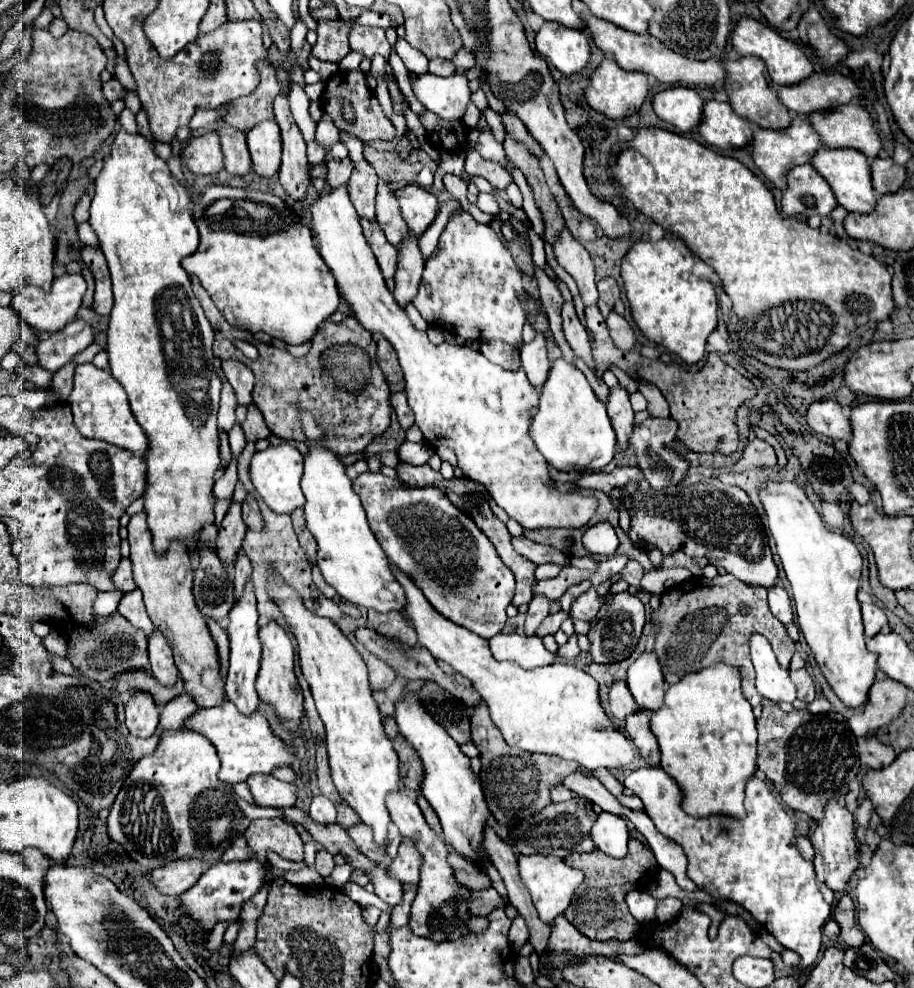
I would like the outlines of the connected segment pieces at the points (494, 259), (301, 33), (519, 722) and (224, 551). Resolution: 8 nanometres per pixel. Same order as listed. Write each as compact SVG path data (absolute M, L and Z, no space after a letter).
M456 211L448 221L446 229L440 235L436 251L428 257L426 269L420 281L420 289L412 303L420 311L420 315L428 321L428 325L452 331L466 341L504 341L512 347L522 343L522 325L526 321L526 313L522 309L520 297L524 295L522 273L516 267L510 251L504 247L502 239L490 225L478 223L466 211Z
M300 21L294 29L292 29L290 33L290 39L291 39L291 50L294 53L300 52L305 41L306 41L306 34L308 32L308 29L306 29L306 25Z
M390 565L390 569L396 581L404 587L404 615L418 631L418 645L426 647L434 659L446 661L454 671L472 681L474 689L486 701L494 725L502 731L510 747L528 753L560 755L562 759L572 759L586 769L624 769L632 765L636 757L634 743L610 723L610 717L600 705L598 683L594 677L566 663L522 669L514 661L496 661L486 639L480 639L468 629L444 619L424 599L424 593L412 583L412 579L408 579L408 575L404 575L396 565Z
M232 503L224 521L222 521L222 527L218 531L218 539L216 539L216 551L220 555L220 559L230 565L234 563L236 559L236 553L238 549L242 547L242 539L244 539L244 531L248 527L244 525L242 521L242 515L240 515L240 503Z

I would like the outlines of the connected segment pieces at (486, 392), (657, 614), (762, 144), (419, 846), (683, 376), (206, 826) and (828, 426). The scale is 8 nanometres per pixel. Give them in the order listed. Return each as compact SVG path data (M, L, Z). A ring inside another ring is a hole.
M334 187L330 191L322 191L316 201L310 205L312 223L314 223L314 237L318 243L318 251L324 263L330 267L340 295L346 301L352 317L370 333L380 333L386 337L398 353L400 367L404 371L406 381L406 395L408 405L414 411L416 425L420 427L424 441L434 449L440 445L450 447L458 457L458 467L462 469L464 477L474 479L488 487L492 499L524 529L570 529L570 527L584 527L598 509L596 497L584 497L580 493L562 493L556 489L554 479L548 473L548 463L536 451L528 427L532 423L532 415L536 413L536 403L540 391L528 381L524 369L506 371L494 363L490 363L480 351L472 351L464 345L432 345L424 331L416 331L412 321L408 319L406 311L398 307L394 295L388 291L376 257L372 255L360 227L360 219L356 209L350 203L346 187Z
M718 575L712 581L692 577L680 585L666 589L666 593L662 595L662 605L652 613L652 619L662 623L654 649L660 655L660 665L668 683L676 683L676 679L680 679L680 675L684 673L708 667L708 663L718 661L720 655L720 659L724 659L726 663L738 663L742 675L742 691L752 707L762 705L764 699L758 691L754 691L756 675L750 661L750 635L760 633L770 641L770 645L782 645L782 651L776 649L776 655L782 657L782 663L790 663L794 653L794 641L788 637L786 627L770 613L766 589L748 587L734 575Z
M798 115L792 119L792 125L782 131L772 131L772 129L756 129L754 131L754 141L752 141L752 159L756 167L764 173L764 177L778 189L786 189L786 175L792 167L810 163L816 151L824 147L820 141L820 135L814 131L810 121L804 115Z
M400 789L396 795L388 795L388 811L396 827L400 829L402 837L408 837L414 841L416 851L422 855L422 867L420 867L420 883L416 891L416 899L412 903L410 911L410 927L416 935L434 939L434 941L458 941L460 937L466 937L470 933L468 919L474 917L468 911L470 905L470 889L460 885L454 877L454 871L448 863L448 847L442 837L438 837L428 823L424 821L420 807L416 805L414 797L408 795L406 789Z
M588 307L584 311L584 315L586 315L586 327L594 335L592 355L594 355L596 369L600 371L600 375L608 369L608 365L616 365L616 367L624 369L632 379L648 381L648 383L656 385L662 391L662 395L666 397L666 401L670 403L670 417L678 421L676 437L680 441L684 441L688 449L698 451L698 453L702 453L702 451L714 453L716 451L720 455L730 455L736 451L736 447L738 447L738 431L734 425L736 409L744 401L748 401L756 395L756 387L750 379L742 377L736 369L726 365L720 359L720 355L716 355L716 353L708 355L708 359L700 371L688 373L688 369L684 369L678 363L664 365L660 359L642 357L640 343L636 343L630 351L622 351L614 345L610 331L606 327L606 321L600 315L598 307Z
M178 729L178 731L162 731L160 743L154 753L142 757L130 775L126 777L112 811L108 815L108 835L114 843L118 843L134 861L144 865L146 869L162 867L170 861L182 857L202 857L208 861L218 861L220 855L244 835L248 825L258 817L278 817L282 819L278 809L248 805L240 797L232 795L232 787L218 779L220 759L216 749L204 735Z
M826 399L826 401L816 401L808 407L806 413L808 425L830 439L852 439L852 423L850 417L842 411L842 405L838 401Z

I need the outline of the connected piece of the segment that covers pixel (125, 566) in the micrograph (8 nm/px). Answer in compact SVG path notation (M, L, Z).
M128 557L122 558L118 569L114 571L114 581L116 581L117 586L132 586L133 583L135 584Z

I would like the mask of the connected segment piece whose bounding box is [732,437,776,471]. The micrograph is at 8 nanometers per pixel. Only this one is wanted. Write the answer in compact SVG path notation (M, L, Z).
M758 437L746 445L740 461L732 467L732 471L744 471L744 469L754 467L754 465L764 465L764 467L776 465L776 453L774 453L772 445L758 439Z

